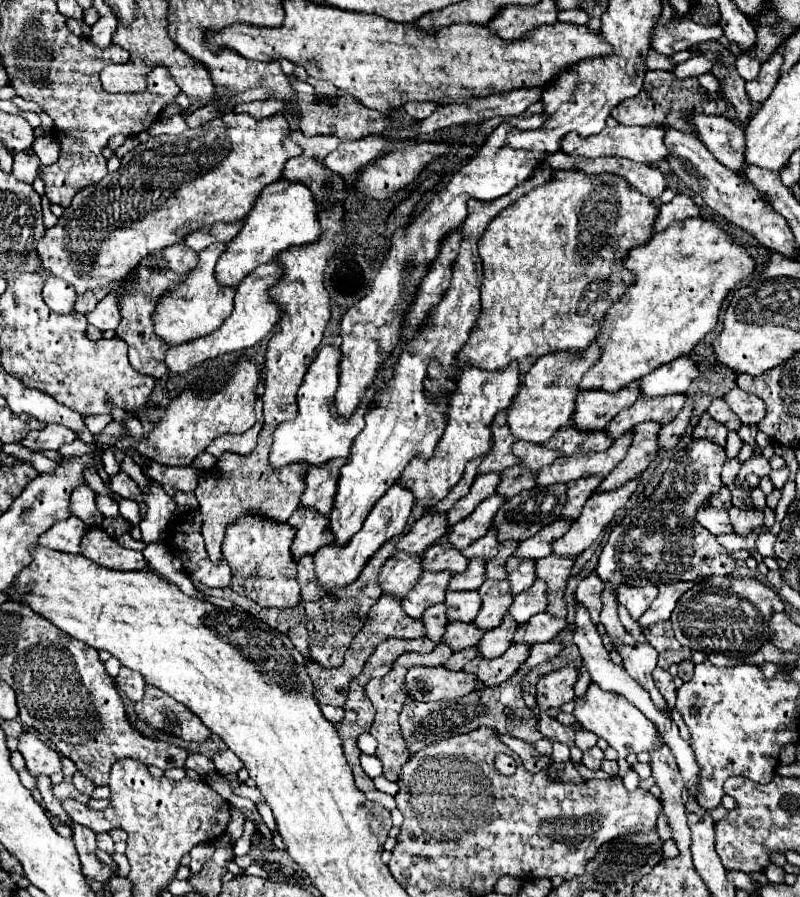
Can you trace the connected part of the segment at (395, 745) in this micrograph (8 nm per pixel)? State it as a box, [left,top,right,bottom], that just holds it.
[365,643,453,781]

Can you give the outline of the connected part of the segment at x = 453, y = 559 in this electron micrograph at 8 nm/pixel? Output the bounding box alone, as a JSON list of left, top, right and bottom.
[423,543,467,573]

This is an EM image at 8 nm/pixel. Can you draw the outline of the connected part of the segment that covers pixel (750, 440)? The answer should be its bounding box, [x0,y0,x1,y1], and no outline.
[739,425,761,453]

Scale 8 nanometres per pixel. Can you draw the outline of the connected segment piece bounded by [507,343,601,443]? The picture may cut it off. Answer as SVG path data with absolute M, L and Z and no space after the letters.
M591 343L581 353L551 353L537 359L537 363L525 375L523 385L519 385L519 397L507 409L507 425L511 433L519 441L545 443L557 429L569 425L573 417L575 397L579 393L577 387L581 385L585 371L589 371L589 367L593 367L593 363L599 357L601 349L595 343Z

